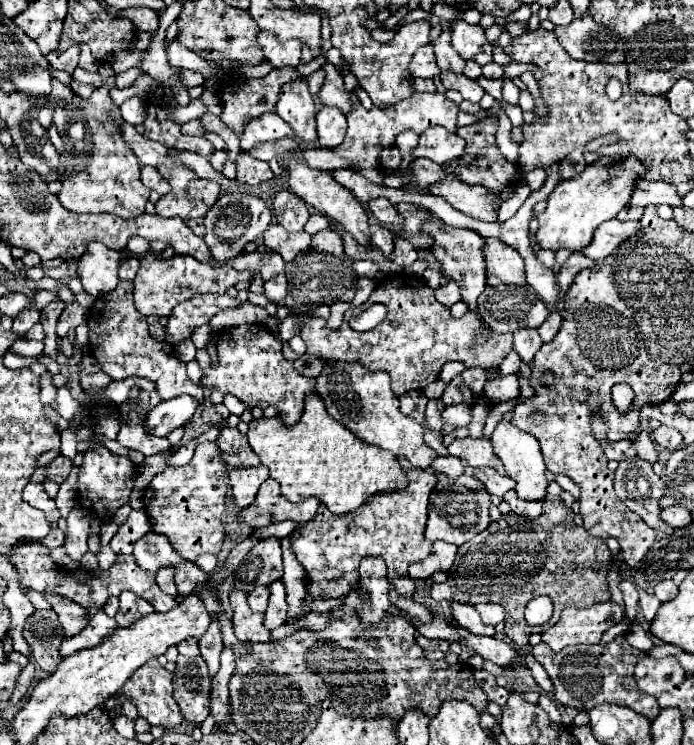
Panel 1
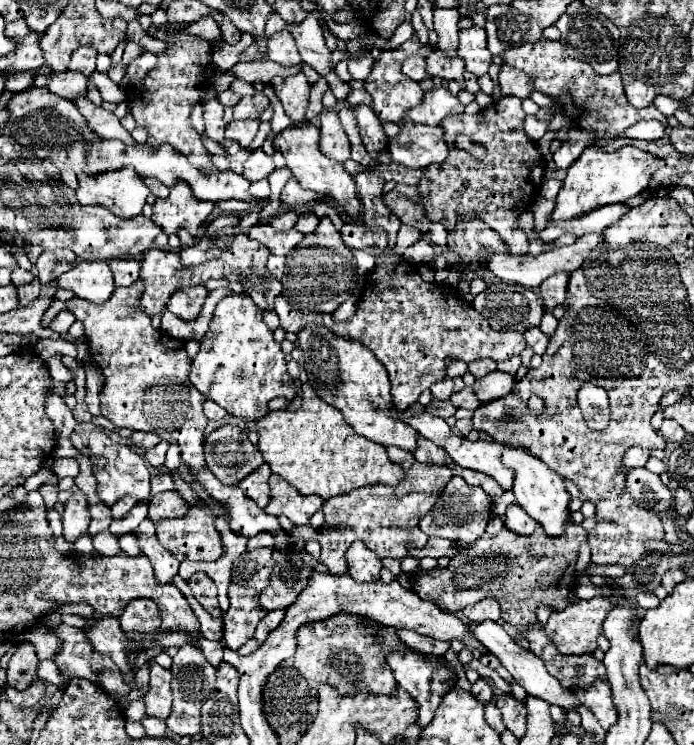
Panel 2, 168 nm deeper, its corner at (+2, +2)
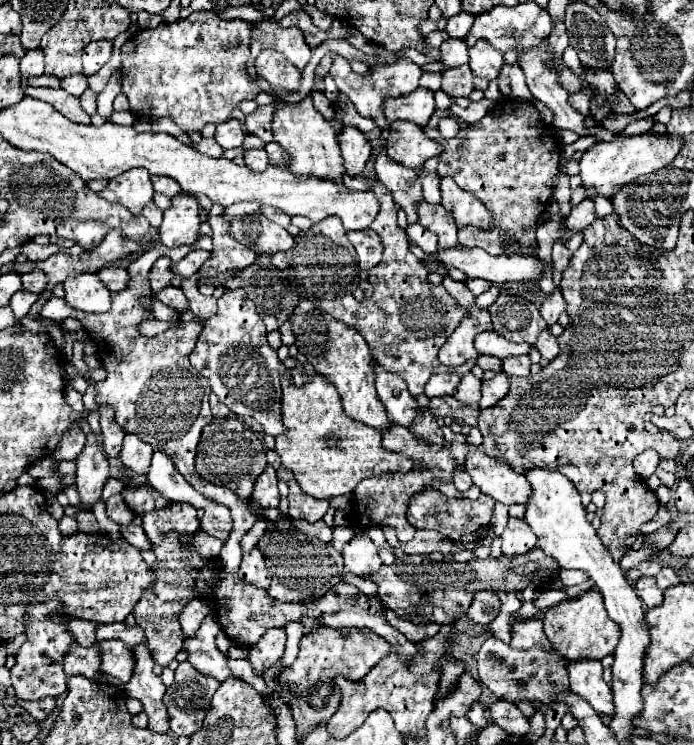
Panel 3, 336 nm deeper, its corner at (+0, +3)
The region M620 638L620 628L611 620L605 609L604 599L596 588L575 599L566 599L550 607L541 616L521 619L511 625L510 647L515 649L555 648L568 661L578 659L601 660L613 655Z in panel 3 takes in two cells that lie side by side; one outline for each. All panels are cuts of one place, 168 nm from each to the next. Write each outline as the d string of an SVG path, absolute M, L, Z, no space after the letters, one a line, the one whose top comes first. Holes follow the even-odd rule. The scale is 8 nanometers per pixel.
M596 588L584 592L575 599L566 599L541 614L543 631L551 641L552 648L568 661L578 659L601 660L613 655L620 638L620 628L611 620L605 609L604 599Z
M541 616L533 619L521 619L511 625L510 647L515 649L552 648L551 641L543 631Z

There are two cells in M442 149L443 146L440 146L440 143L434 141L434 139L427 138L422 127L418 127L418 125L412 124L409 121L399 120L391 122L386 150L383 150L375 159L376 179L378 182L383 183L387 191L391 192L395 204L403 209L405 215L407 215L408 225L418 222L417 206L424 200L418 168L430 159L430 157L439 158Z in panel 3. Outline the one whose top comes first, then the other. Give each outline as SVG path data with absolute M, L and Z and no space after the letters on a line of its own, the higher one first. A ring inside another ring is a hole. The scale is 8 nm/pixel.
M409 121L391 122L389 137L387 137L386 154L398 165L419 170L425 161L439 158L443 146L427 138L422 127Z
M386 150L376 156L374 164L376 179L391 192L395 204L403 209L407 215L407 224L417 223L419 220L417 206L424 200L419 170L409 169L391 161L391 158L387 157Z

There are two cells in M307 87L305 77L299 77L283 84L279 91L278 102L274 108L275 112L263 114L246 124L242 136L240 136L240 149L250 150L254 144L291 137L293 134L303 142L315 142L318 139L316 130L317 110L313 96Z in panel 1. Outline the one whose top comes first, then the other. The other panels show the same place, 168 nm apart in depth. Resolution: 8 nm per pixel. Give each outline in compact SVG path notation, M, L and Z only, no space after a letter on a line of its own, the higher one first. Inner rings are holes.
M299 77L283 84L274 111L291 126L292 133L303 142L315 142L316 104L307 88L305 77Z
M275 112L252 119L247 123L240 136L240 149L250 150L254 144L271 142L293 135L291 126L286 124Z

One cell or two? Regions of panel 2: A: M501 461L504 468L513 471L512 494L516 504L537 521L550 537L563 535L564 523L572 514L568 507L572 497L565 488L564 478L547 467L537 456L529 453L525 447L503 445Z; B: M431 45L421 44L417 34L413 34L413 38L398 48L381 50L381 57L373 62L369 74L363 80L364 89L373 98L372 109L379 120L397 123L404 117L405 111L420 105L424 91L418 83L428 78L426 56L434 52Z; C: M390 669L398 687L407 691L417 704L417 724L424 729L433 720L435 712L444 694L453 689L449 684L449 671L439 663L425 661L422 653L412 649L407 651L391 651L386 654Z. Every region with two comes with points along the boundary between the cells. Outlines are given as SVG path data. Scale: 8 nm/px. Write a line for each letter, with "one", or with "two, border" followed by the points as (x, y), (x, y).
A: one
B: two, border (425, 56), (423, 54), (410, 54), (401, 63), (401, 72), (411, 80), (418, 82)
C: one

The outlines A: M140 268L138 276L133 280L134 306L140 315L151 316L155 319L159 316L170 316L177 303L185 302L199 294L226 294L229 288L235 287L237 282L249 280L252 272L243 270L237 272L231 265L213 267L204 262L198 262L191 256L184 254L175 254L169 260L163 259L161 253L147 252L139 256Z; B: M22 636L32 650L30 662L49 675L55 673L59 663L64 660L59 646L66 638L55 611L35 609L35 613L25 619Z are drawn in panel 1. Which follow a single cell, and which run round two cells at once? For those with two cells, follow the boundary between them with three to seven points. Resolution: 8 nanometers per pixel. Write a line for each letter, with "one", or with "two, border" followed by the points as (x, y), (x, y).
A: one
B: one

